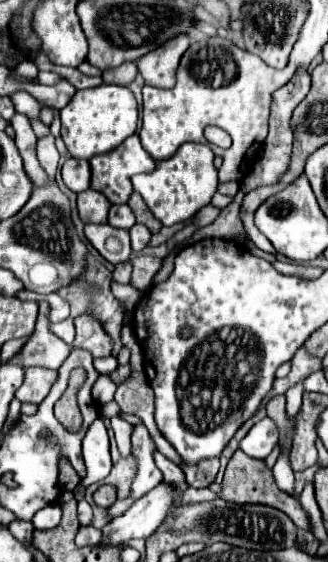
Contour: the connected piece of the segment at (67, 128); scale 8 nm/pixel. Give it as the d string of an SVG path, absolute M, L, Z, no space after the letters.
M102 84L98 88L78 90L72 100L60 110L62 140L72 158L90 160L96 154L104 154L120 146L138 126L138 104L134 94L126 86Z

